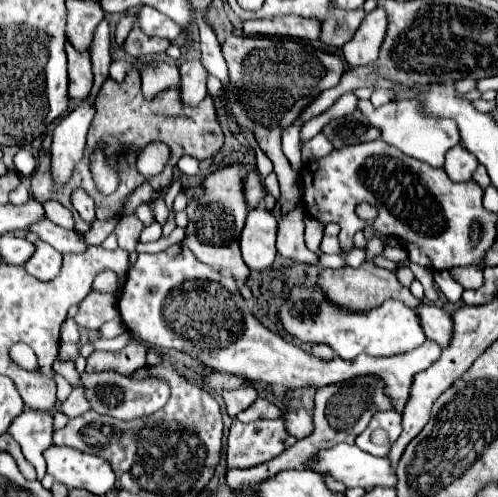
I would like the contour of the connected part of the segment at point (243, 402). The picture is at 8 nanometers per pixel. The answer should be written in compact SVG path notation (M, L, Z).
M241 386L241 388L233 388L233 390L223 390L223 400L227 406L227 414L231 418L235 418L239 412L247 410L257 398L257 390L253 390L251 386Z

